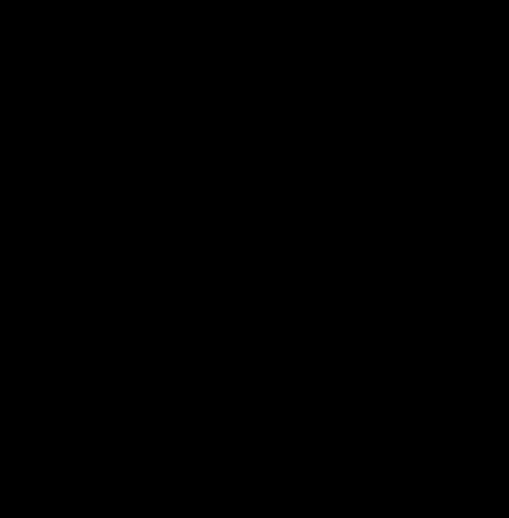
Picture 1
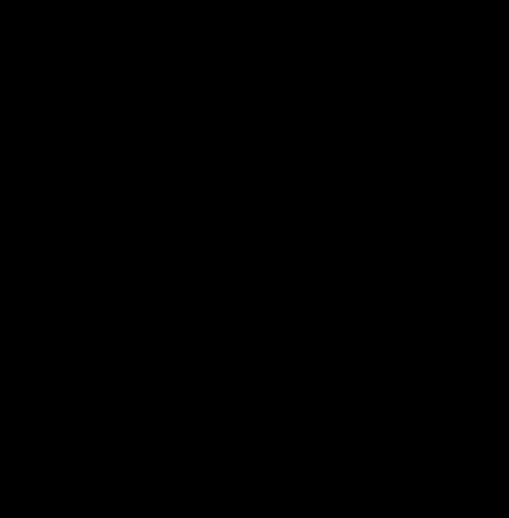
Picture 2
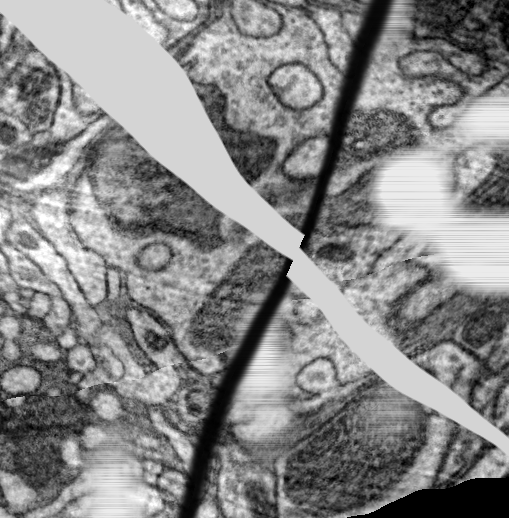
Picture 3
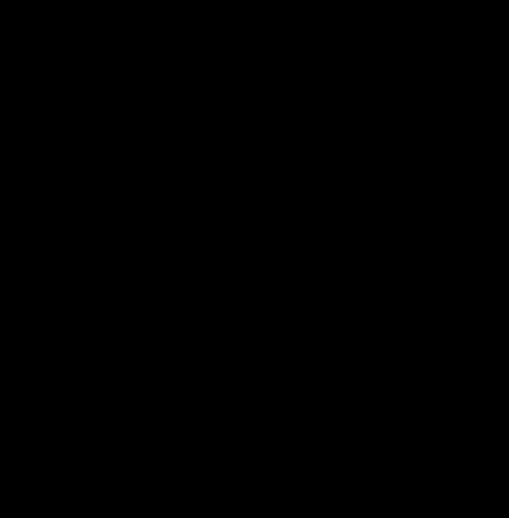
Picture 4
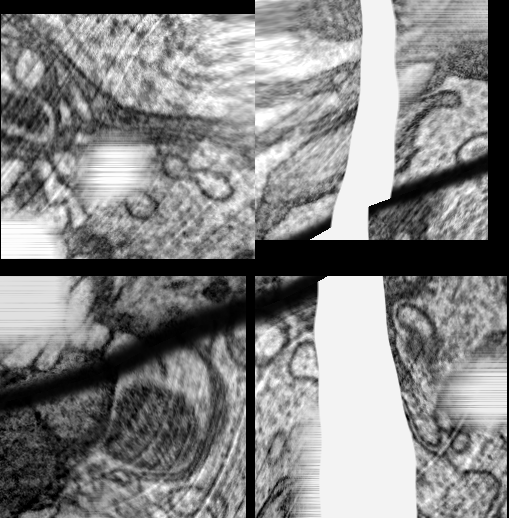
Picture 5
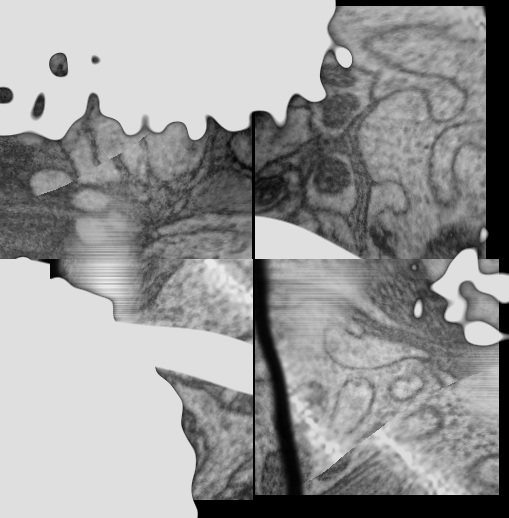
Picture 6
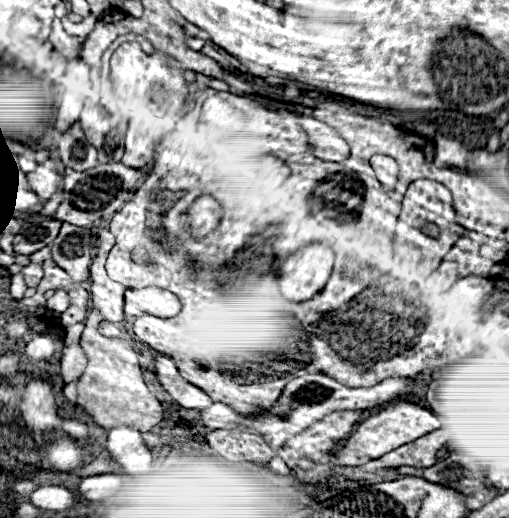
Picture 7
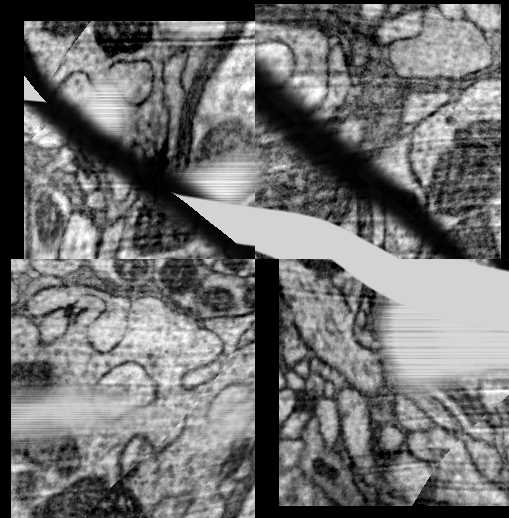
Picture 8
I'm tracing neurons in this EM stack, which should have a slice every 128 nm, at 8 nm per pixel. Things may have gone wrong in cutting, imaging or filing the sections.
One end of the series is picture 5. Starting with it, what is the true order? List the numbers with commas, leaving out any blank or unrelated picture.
5, 6, 8, 7, 3

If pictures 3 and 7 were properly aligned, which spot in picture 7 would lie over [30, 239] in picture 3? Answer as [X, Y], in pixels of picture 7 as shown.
[76, 254]

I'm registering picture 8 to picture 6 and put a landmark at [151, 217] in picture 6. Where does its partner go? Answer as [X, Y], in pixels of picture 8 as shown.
[362, 34]

